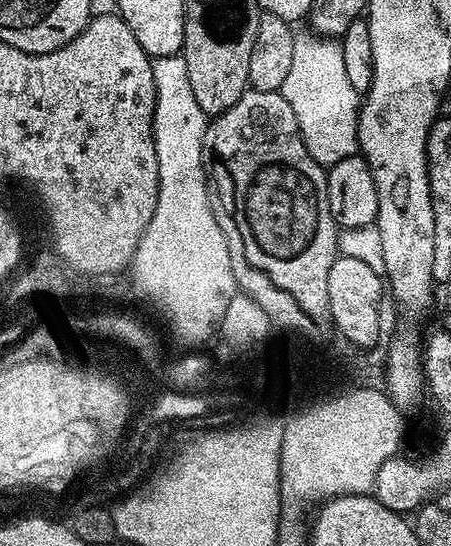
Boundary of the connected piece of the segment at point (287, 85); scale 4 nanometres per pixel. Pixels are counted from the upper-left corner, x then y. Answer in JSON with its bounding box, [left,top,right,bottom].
[282,34,360,166]

